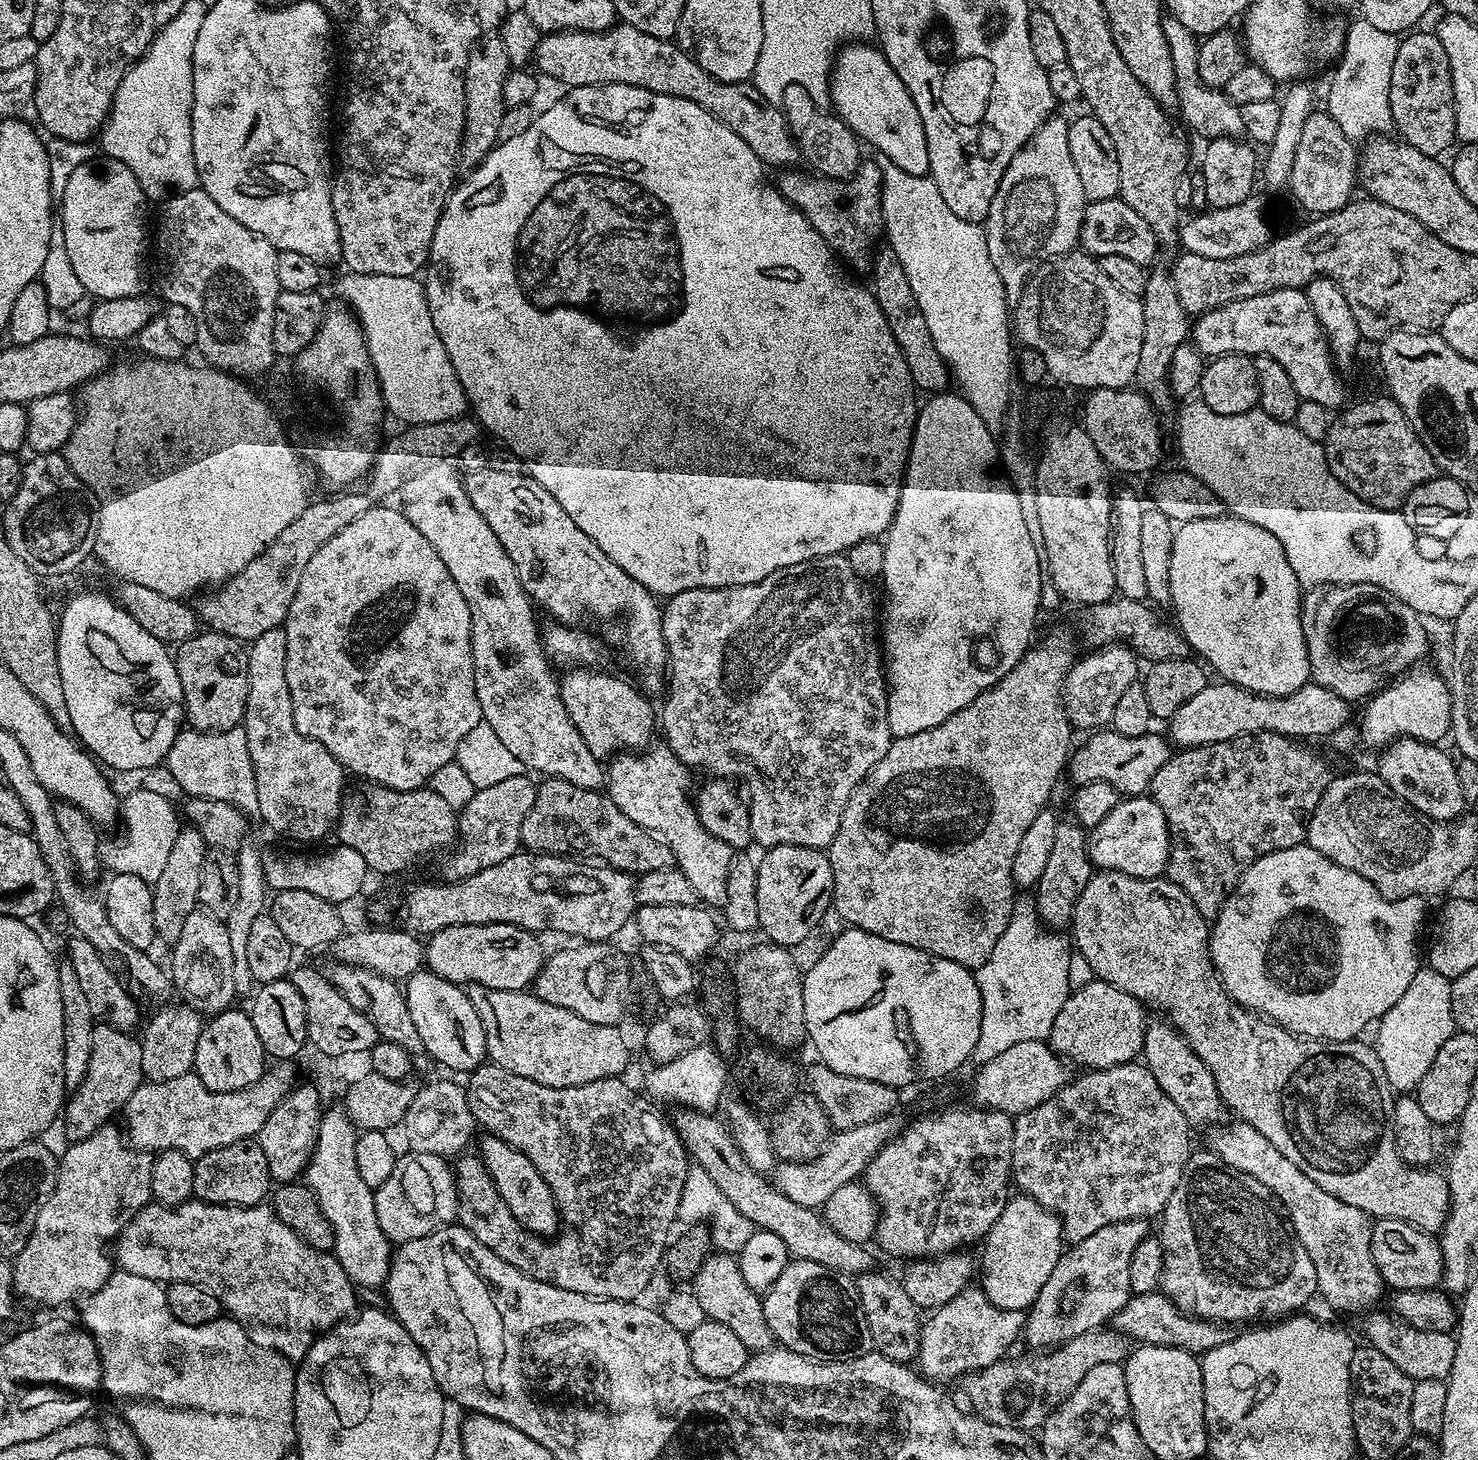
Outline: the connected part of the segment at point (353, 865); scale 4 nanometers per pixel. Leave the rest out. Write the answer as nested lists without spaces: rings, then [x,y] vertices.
[[[335,846],[329,852],[267,852],[262,855],[264,882],[273,893],[282,890],[306,890],[309,894],[318,894],[318,898],[326,898],[330,903],[344,906],[364,888],[370,877],[366,866],[366,858],[358,854],[358,850]]]

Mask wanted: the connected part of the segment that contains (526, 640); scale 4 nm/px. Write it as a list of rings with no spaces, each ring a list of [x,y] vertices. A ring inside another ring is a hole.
[[[446,460],[429,463],[402,485],[398,499],[401,500],[399,503],[404,517],[412,523],[414,530],[418,530],[418,534],[422,534],[422,538],[426,538],[426,542],[430,542],[430,546],[434,546],[434,550],[438,550],[438,558],[446,562],[450,578],[458,582],[458,590],[462,590],[462,598],[466,598],[470,606],[474,694],[478,694],[483,723],[498,734],[498,738],[510,749],[510,754],[514,754],[525,769],[541,772],[544,778],[574,782],[574,786],[603,789],[606,784],[605,765],[590,754],[590,746],[582,742],[582,734],[578,734],[574,722],[570,722],[570,714],[566,714],[566,706],[560,697],[560,681],[557,673],[552,673],[553,665],[545,653],[541,625],[536,625],[537,609],[518,578],[514,562],[510,562],[510,554],[502,550],[498,534],[486,526],[486,518],[482,518],[482,514],[474,510],[474,502],[466,498],[464,481],[457,465]]]

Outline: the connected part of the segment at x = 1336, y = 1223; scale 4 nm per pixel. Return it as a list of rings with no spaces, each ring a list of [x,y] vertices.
[[[1235,1122],[1229,1128],[1221,1127],[1216,1137],[1210,1144],[1211,1151],[1221,1156],[1227,1164],[1242,1170],[1242,1174],[1250,1174],[1250,1178],[1258,1178],[1262,1186],[1266,1186],[1276,1197],[1281,1209],[1286,1213],[1286,1219],[1292,1225],[1292,1231],[1306,1246],[1306,1254],[1310,1254],[1310,1262],[1314,1262],[1314,1274],[1316,1275],[1316,1291],[1336,1312],[1368,1312],[1380,1300],[1380,1291],[1385,1291],[1386,1285],[1382,1274],[1378,1274],[1378,1266],[1374,1266],[1372,1257],[1372,1226],[1373,1217],[1367,1216],[1358,1206],[1346,1206],[1334,1194],[1326,1194],[1318,1182],[1306,1178],[1302,1170],[1282,1150],[1274,1147],[1270,1141],[1254,1126],[1243,1122]]]

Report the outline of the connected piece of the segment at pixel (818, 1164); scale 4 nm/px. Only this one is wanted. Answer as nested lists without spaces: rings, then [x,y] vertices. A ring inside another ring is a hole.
[[[895,1115],[883,1116],[874,1122],[866,1122],[866,1126],[854,1126],[837,1131],[812,1160],[781,1163],[781,1168],[775,1169],[776,1189],[786,1194],[790,1202],[798,1202],[798,1206],[819,1209],[838,1187],[846,1186],[863,1177],[864,1167],[871,1162],[874,1154],[878,1154],[882,1146],[886,1146],[897,1136],[896,1119]]]

